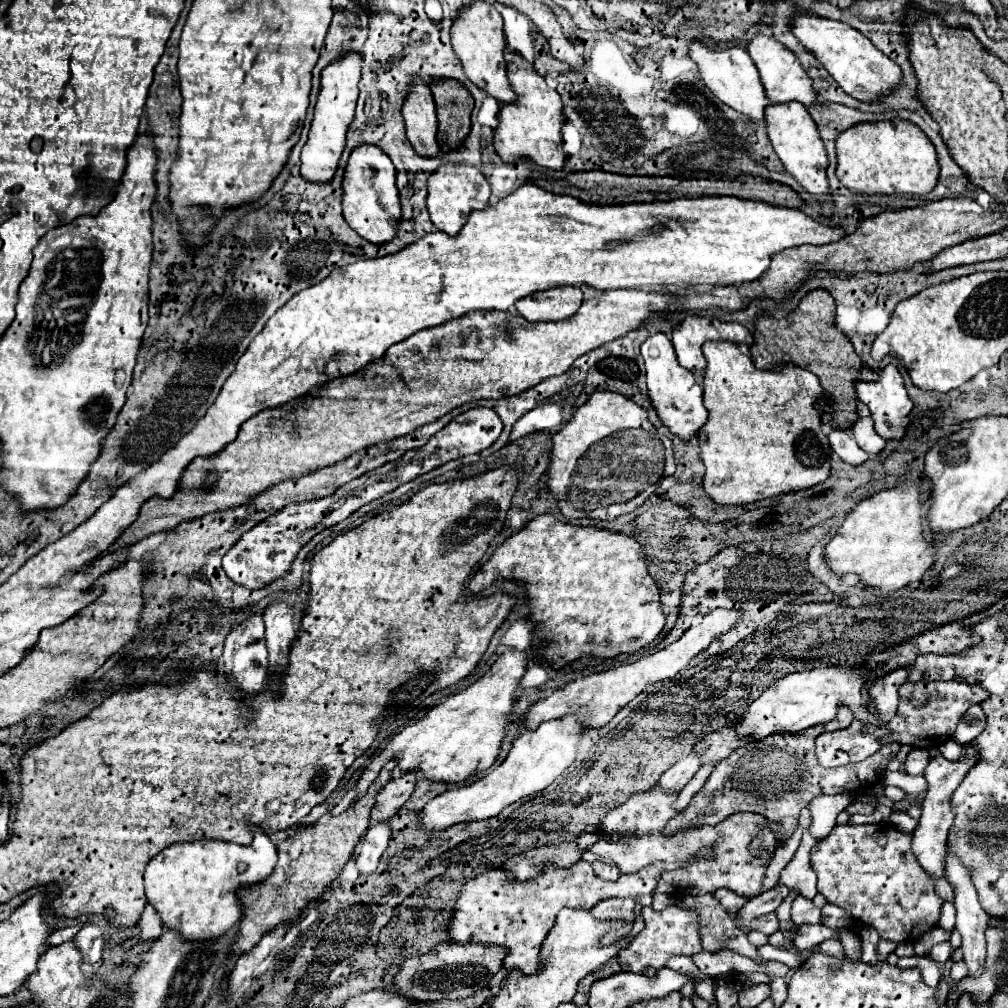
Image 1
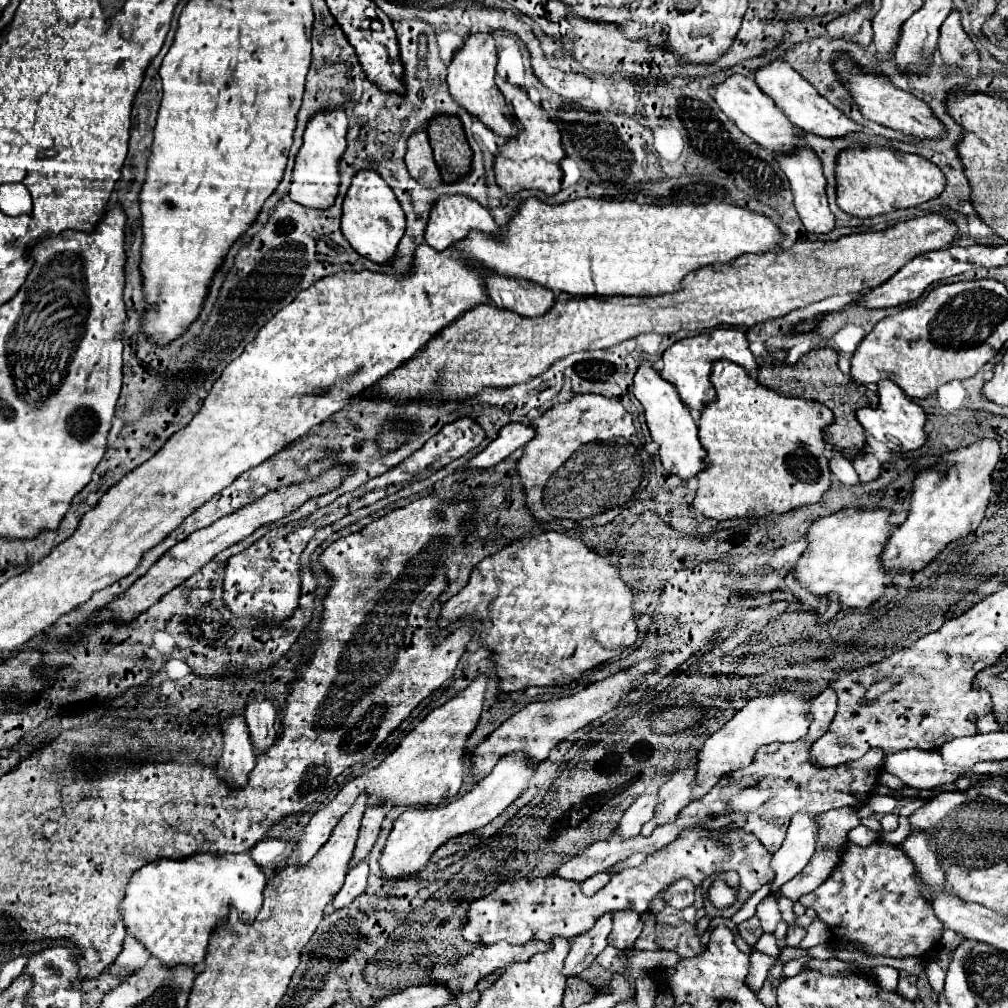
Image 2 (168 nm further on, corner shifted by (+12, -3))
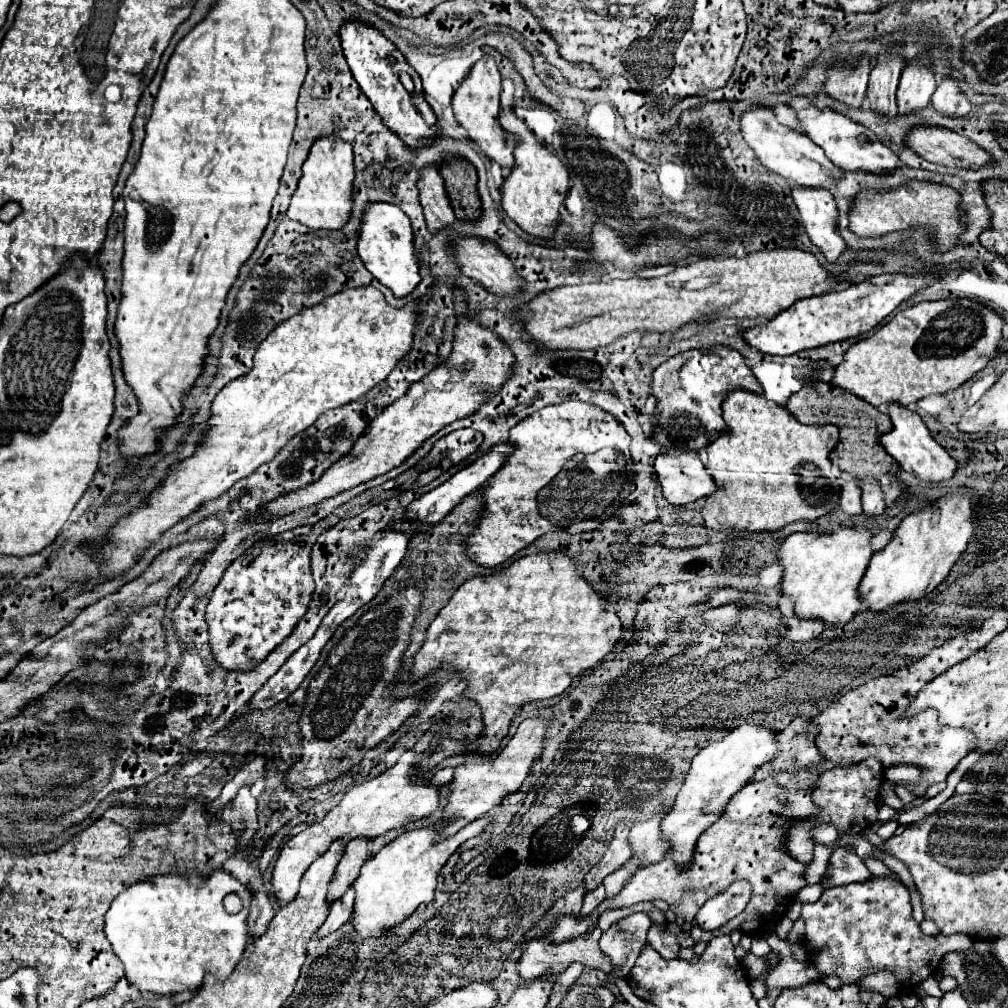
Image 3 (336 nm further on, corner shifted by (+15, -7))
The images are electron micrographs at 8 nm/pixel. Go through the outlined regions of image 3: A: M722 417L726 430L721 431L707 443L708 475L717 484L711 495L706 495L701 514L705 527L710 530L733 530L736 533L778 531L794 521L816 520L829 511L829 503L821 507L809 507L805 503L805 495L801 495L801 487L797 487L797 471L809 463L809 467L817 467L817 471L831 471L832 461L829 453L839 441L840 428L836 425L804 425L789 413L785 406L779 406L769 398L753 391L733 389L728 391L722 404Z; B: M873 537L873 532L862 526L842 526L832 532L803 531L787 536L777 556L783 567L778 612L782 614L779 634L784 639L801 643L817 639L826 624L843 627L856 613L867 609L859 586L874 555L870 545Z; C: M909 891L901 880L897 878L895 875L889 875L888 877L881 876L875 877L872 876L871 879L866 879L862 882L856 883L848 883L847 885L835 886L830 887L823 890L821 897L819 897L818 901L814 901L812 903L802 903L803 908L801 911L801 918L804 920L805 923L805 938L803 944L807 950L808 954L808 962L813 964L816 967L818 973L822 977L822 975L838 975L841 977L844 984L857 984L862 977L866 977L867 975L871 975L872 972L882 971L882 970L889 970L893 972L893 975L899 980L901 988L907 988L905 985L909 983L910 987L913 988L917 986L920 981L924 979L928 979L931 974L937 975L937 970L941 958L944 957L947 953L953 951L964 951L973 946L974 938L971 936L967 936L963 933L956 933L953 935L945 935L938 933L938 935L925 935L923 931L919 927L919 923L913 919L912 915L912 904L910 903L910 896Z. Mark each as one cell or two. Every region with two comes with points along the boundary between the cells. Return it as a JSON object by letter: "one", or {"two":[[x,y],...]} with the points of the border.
{"A":"one","B":{"two":[[782,594],[793,600],[793,610],[798,616],[817,617],[825,624]]},"C":"one"}

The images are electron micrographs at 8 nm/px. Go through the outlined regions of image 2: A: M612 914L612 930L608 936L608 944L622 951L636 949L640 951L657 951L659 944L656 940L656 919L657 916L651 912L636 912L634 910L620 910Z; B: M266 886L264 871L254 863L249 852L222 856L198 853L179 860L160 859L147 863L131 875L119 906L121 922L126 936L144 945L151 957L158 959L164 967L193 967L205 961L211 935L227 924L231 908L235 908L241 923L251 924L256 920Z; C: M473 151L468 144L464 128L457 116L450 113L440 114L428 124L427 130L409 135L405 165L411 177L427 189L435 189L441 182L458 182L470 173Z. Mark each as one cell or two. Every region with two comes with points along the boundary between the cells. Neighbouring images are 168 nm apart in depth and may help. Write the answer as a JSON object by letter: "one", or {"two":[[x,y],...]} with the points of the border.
{"A":{"two":[[641,914],[643,928],[633,942],[633,948]]},"B":"one","C":{"two":[[426,131],[433,159],[443,181]]}}

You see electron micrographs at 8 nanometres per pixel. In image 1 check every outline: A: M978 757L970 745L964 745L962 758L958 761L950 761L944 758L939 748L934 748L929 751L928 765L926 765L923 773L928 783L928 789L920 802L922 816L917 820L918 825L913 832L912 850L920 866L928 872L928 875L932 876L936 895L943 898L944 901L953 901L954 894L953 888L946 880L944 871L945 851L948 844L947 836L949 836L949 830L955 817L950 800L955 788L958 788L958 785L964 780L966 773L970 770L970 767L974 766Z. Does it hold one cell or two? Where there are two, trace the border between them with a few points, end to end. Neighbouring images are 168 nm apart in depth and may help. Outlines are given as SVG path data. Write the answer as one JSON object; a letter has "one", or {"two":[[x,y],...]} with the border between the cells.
{"A":"one"}

